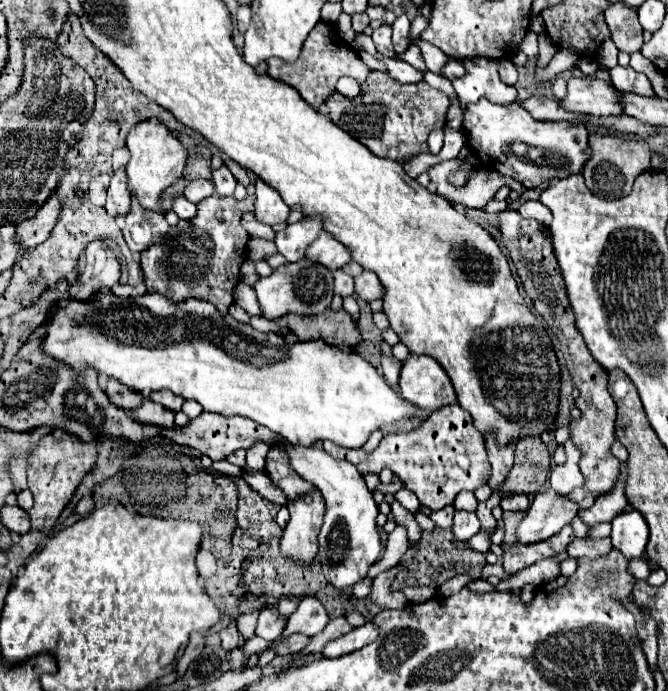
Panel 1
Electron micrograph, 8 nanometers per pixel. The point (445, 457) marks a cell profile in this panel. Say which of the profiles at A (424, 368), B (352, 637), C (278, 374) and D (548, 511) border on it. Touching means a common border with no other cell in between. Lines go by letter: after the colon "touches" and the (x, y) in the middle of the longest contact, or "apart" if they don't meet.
A: touches (441, 407)
B: apart
C: touches (340, 445)
D: apart

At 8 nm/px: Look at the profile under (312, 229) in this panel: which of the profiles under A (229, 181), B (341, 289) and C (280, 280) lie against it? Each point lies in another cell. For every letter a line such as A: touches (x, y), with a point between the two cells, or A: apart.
A: apart
B: apart
C: touches (296, 261)

